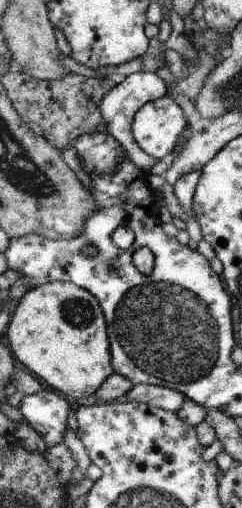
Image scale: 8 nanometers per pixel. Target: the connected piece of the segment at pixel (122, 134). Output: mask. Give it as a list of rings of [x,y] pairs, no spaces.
[[[138,72],[126,76],[124,81],[112,88],[110,92],[104,97],[101,102],[101,116],[104,117],[105,125],[108,128],[108,133],[113,134],[114,137],[121,143],[124,150],[127,152],[127,157],[130,159],[138,169],[150,173],[150,169],[158,163],[158,160],[140,149],[136,143],[132,132],[130,132],[130,125],[132,123],[134,114],[146,103],[157,100],[162,96],[167,95],[167,83],[158,77],[154,72]]]

